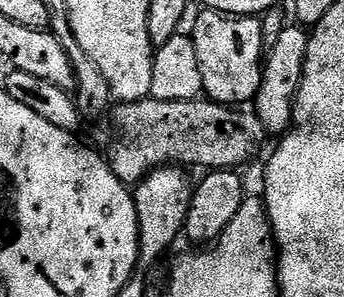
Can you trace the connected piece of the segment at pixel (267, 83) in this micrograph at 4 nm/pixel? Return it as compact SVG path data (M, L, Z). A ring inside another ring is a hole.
M284 26L281 34L270 41L265 52L263 77L259 82L253 99L253 115L261 122L264 133L268 137L279 138L292 127L291 112L295 109L295 95L299 92L299 83L303 77L305 54L307 53L308 29L303 26Z

